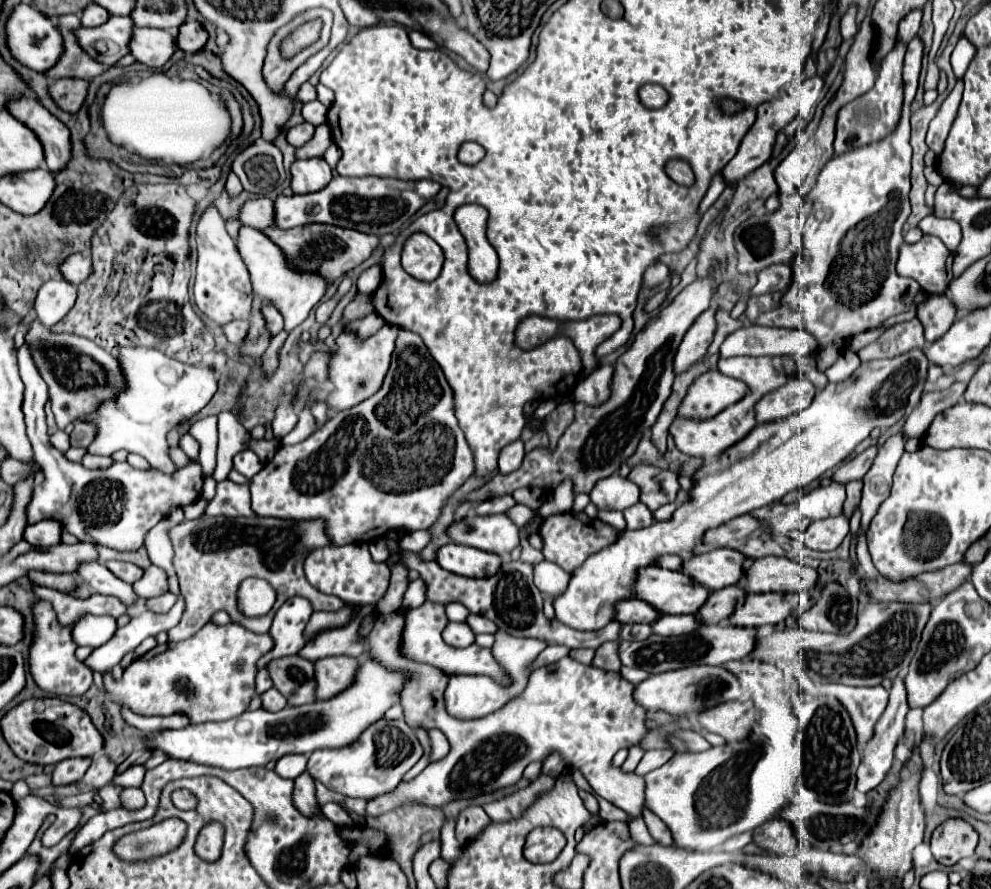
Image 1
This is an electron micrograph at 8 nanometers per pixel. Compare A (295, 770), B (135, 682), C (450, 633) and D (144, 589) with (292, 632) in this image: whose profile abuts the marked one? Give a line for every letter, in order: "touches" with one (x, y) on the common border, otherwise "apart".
A: apart
B: touches (272, 645)
C: apart
D: apart

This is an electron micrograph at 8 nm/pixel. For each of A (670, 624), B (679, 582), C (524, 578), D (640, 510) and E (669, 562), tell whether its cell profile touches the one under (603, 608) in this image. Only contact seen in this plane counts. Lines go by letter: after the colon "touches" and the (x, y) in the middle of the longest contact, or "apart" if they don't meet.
A: apart
B: touches (635, 576)
C: touches (579, 630)
D: touches (639, 529)
E: touches (662, 555)

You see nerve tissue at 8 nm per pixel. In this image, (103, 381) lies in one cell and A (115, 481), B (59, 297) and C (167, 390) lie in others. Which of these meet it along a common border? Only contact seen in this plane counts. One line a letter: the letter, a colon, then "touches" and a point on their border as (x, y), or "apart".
A: touches (36, 371)
B: touches (42, 323)
C: touches (106, 398)

